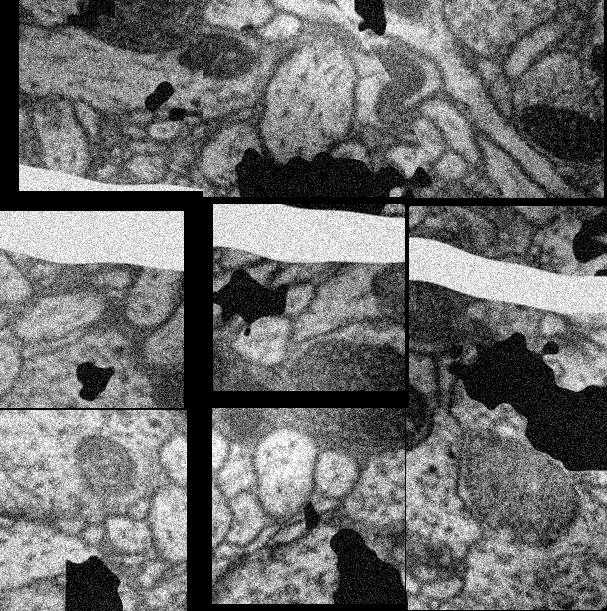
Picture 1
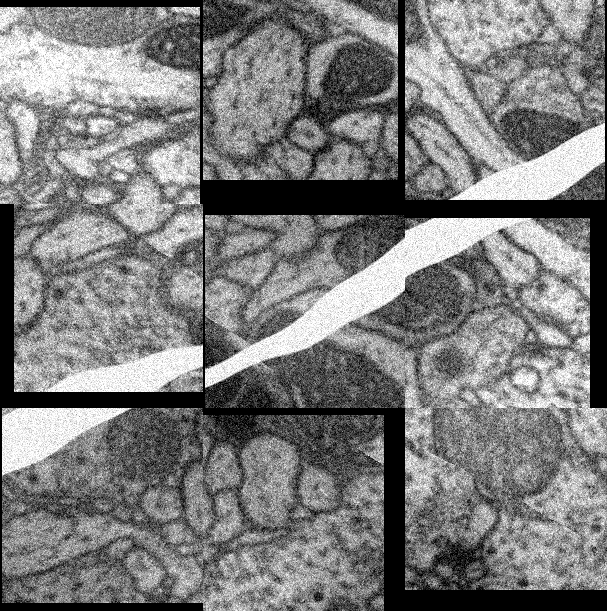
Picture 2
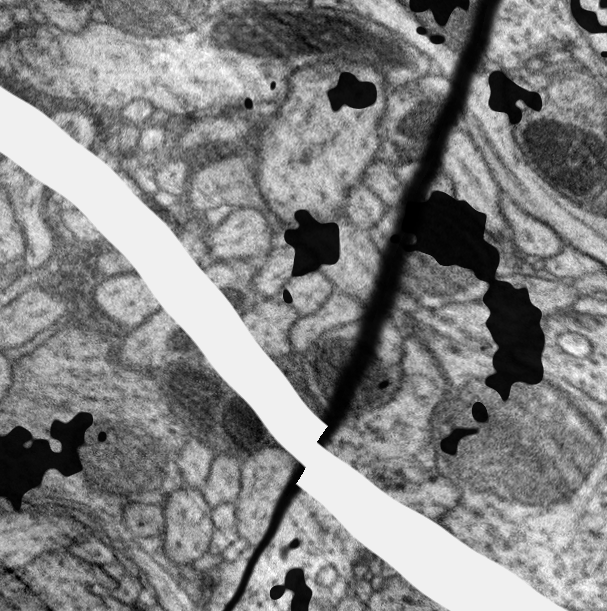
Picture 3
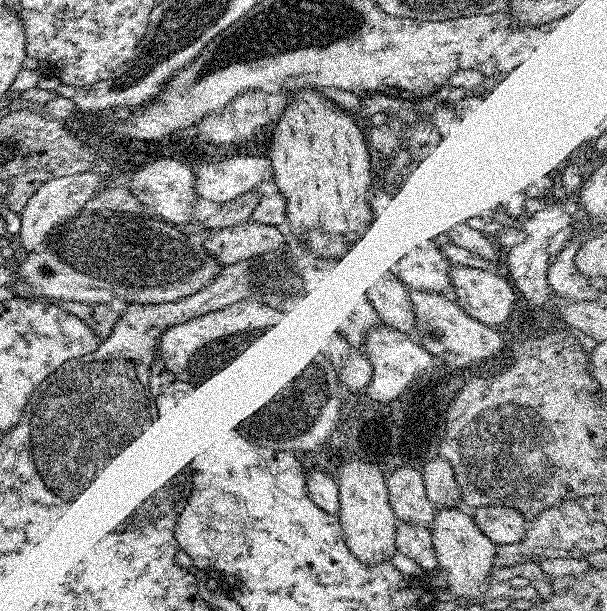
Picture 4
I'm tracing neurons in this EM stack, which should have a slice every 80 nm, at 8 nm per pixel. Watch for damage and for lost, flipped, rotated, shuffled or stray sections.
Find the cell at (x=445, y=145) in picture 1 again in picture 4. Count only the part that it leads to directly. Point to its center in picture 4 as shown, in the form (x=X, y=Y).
(x=163, y=185)

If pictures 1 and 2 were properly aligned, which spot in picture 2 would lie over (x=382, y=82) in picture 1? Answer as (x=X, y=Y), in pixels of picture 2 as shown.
(x=337, y=46)

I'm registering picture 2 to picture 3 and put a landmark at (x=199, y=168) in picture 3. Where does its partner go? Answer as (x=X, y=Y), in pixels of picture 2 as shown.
(x=149, y=155)

